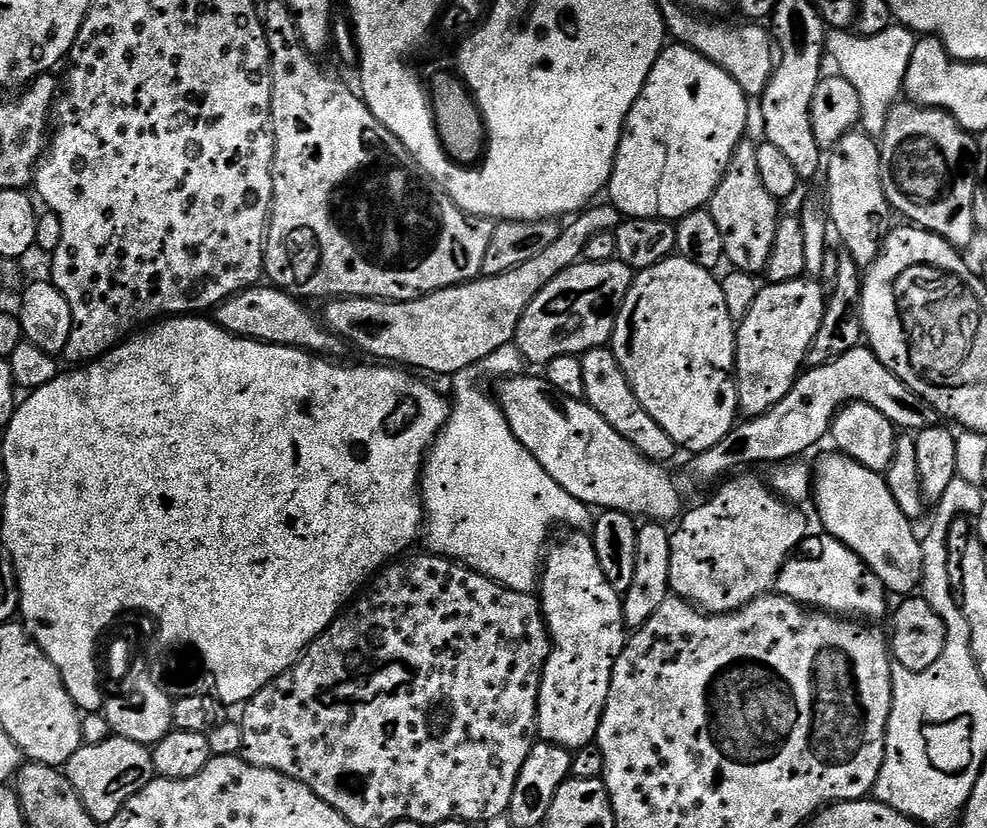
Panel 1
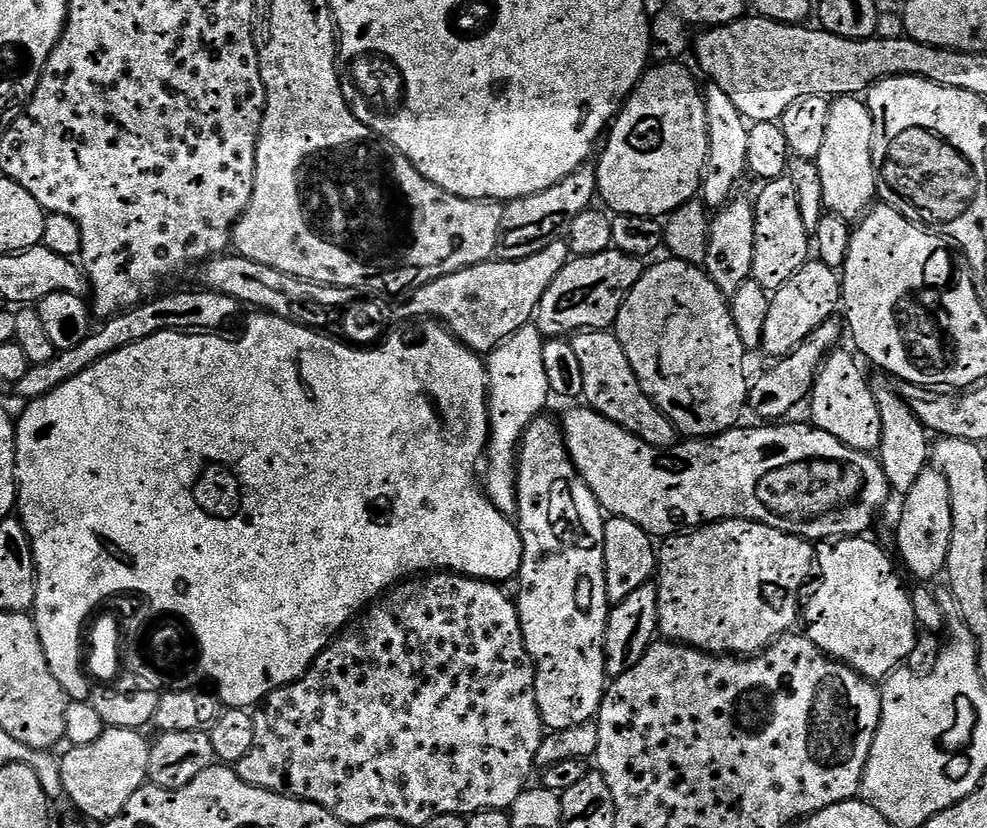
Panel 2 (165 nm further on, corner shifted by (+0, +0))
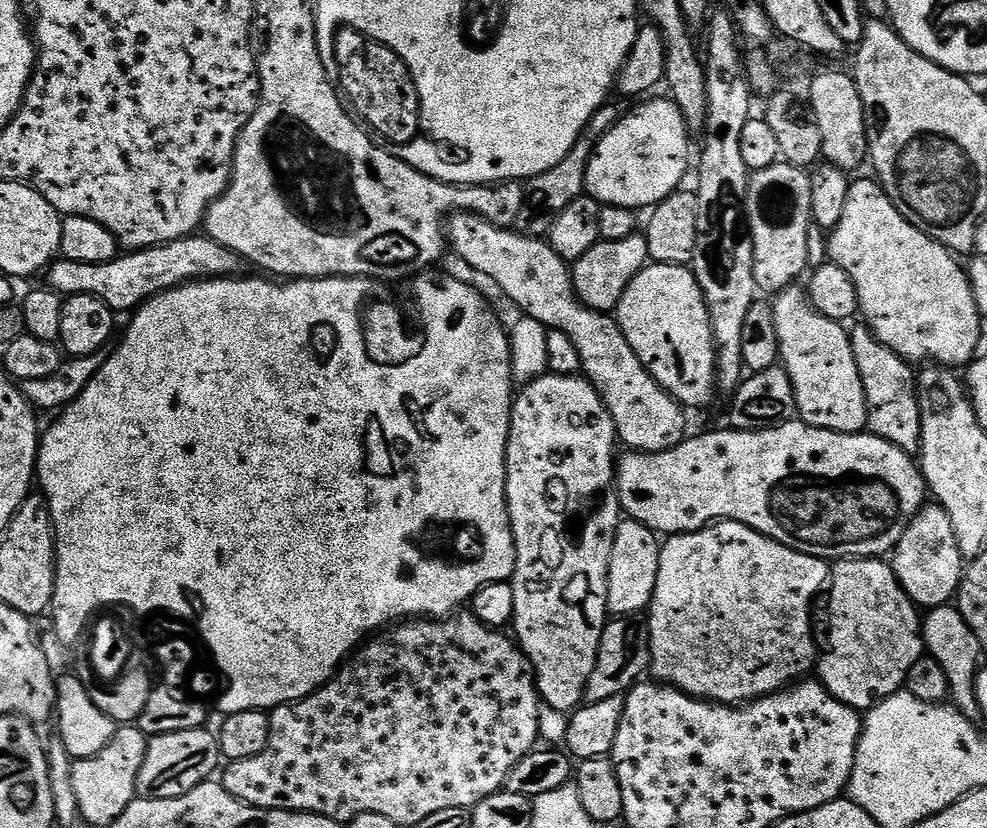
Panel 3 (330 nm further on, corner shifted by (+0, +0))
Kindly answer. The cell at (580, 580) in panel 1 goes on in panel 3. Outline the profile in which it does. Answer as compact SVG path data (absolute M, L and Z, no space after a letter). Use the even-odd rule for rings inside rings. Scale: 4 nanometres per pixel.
M545 374L519 389L512 406L506 446L506 498L516 543L516 565L510 581L514 594L512 619L516 626L515 639L536 672L540 699L553 713L571 714L581 707L590 674L594 674L604 626L610 619L610 550L622 519L616 489L616 448L614 418L606 410L596 387L583 375Z

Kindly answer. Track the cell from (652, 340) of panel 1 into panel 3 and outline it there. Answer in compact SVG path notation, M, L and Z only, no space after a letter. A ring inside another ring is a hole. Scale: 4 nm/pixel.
M649 263L626 286L614 315L642 366L685 409L704 408L718 396L710 314L691 267Z

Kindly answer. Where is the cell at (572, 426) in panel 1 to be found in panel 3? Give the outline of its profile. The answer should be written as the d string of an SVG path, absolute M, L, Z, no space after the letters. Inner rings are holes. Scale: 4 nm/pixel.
M803 422L783 424L780 428L767 428L761 432L738 432L735 428L725 427L725 432L704 432L701 436L689 435L678 446L665 452L625 451L619 457L616 466L616 489L620 495L620 507L631 519L642 522L648 529L657 534L679 534L697 532L700 528L721 520L738 520L750 526L755 532L784 544L787 548L798 550L802 554L817 556L819 560L835 562L849 558L884 558L895 549L897 542L906 534L910 522L918 515L929 499L928 484L920 472L919 463L909 453L898 446L878 438L871 432L831 432L821 428L811 428Z

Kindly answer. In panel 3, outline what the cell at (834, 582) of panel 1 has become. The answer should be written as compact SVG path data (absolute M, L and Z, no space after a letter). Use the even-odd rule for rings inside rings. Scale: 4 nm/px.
M880 558L835 561L827 596L832 629L828 653L818 660L818 679L838 702L857 710L873 708L907 685L910 666L925 655L921 613L902 590L891 563Z

